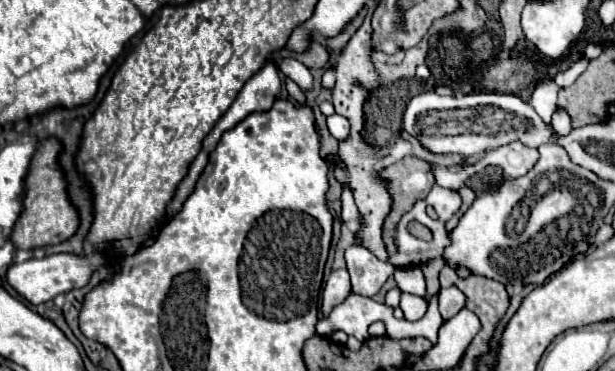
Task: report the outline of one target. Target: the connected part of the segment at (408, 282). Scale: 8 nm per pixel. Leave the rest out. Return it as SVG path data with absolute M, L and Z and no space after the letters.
M401 267L395 271L395 281L397 285L401 287L401 291L407 291L407 293L415 293L415 295L425 295L423 291L423 285L417 283L417 269L411 269L411 267Z

